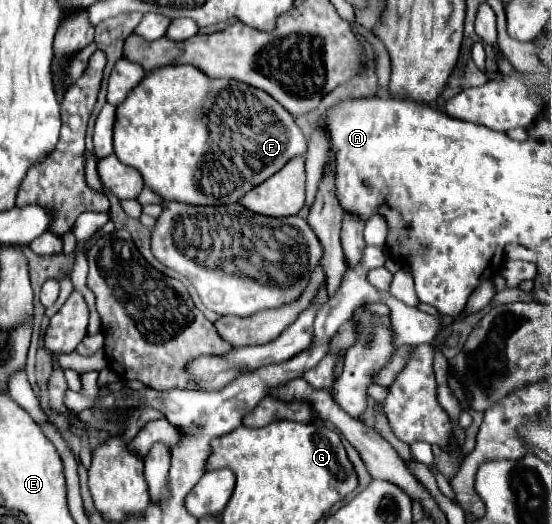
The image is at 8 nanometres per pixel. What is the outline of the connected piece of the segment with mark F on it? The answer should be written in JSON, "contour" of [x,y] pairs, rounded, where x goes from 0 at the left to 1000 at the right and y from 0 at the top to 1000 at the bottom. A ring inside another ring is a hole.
{"contour":[[[346,122],[295,126],[295,130],[284,130],[284,134],[270,137],[234,176],[230,191],[212,202],[212,229],[208,229],[205,267],[208,267],[208,298],[223,313],[234,313],[237,321],[248,321],[255,328],[259,347],[263,347],[266,359],[274,359],[277,366],[284,366],[299,382],[321,382],[321,385],[339,385],[339,389],[422,389],[429,382],[437,382],[451,363],[458,363],[462,355],[469,355],[473,347],[491,340],[498,328],[505,328],[531,298],[542,298],[542,294],[556,290],[556,267],[553,267],[549,252],[534,237],[531,221],[498,187],[491,187],[484,176],[476,176],[469,168],[458,168],[458,164],[451,164],[444,156],[433,156],[433,153],[379,149],[375,141],[368,141],[361,130],[353,130]]]}

